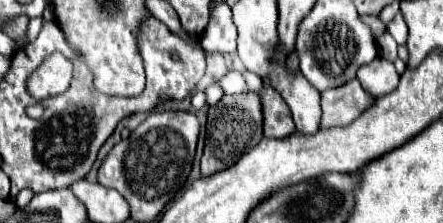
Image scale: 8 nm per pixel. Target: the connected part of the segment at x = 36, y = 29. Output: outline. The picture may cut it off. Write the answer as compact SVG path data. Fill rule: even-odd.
M42 17L30 20L27 31L27 40L25 43L21 44L21 48L24 48L27 44L32 43L37 38L43 25L43 21L44 19Z

